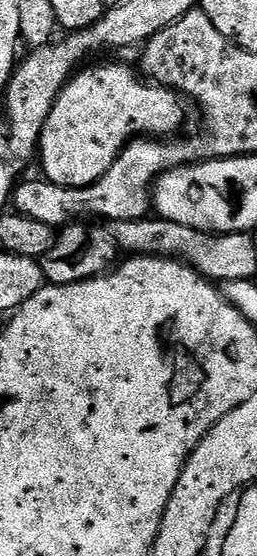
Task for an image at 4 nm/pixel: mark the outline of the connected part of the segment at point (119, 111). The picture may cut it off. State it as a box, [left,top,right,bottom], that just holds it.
[40,64,186,188]

